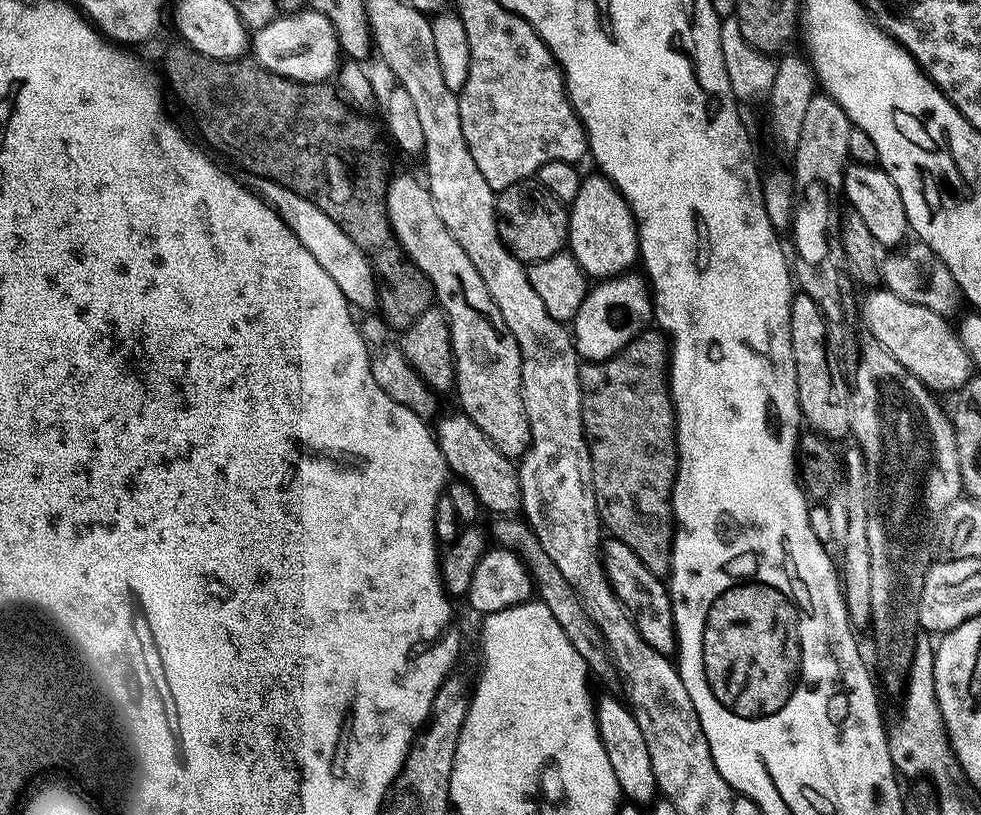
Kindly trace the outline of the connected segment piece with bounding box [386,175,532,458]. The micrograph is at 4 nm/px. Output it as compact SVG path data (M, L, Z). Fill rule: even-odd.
M393 175L388 181L386 199L392 233L405 255L432 283L435 303L448 319L456 359L454 396L460 399L459 411L471 418L502 454L523 457L532 442L532 431L522 398L522 358L510 326L502 322L502 314L490 290L486 290L482 274L474 270L466 250L446 230L427 183L419 184L412 176Z

